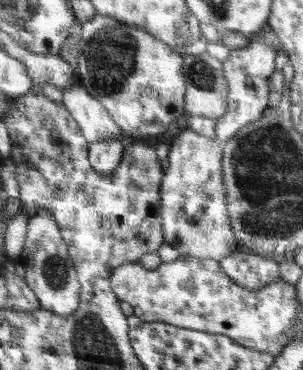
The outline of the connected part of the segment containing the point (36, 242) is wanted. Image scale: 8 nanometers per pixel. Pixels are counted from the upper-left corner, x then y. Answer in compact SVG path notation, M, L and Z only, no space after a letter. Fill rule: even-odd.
M38 210L36 215L29 218L23 246L17 263L26 270L25 281L36 294L40 307L58 316L70 316L78 309L81 283L52 213L48 210Z

